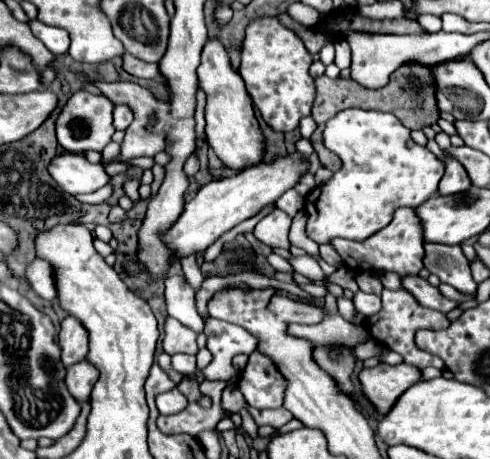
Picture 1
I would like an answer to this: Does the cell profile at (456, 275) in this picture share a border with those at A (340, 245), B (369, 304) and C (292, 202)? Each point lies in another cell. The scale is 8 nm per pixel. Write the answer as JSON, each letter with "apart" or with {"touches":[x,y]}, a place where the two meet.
{"A":{"touches":[423,254]},"B":"apart","C":"apart"}

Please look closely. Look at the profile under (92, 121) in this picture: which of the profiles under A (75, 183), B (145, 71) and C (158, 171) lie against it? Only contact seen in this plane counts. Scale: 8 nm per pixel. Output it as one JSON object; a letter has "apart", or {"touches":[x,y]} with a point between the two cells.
{"A":{"touches":[72,152]},"B":"apart","C":"apart"}

